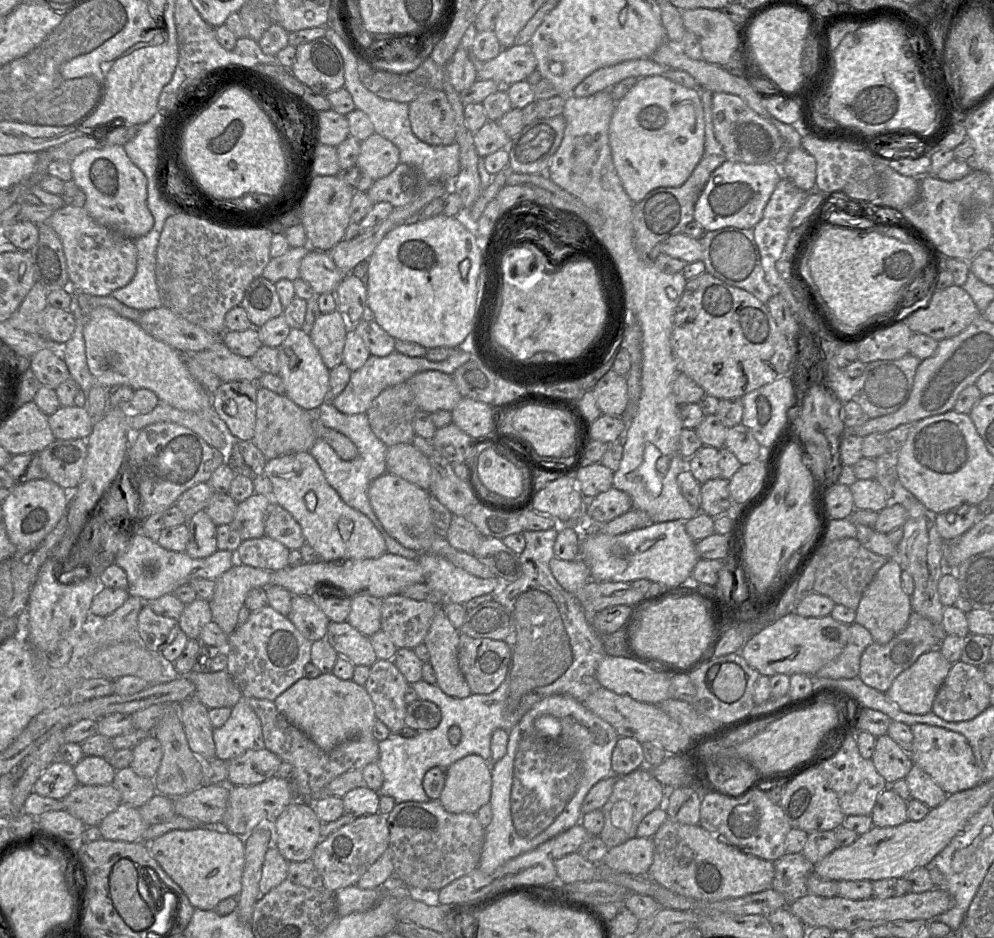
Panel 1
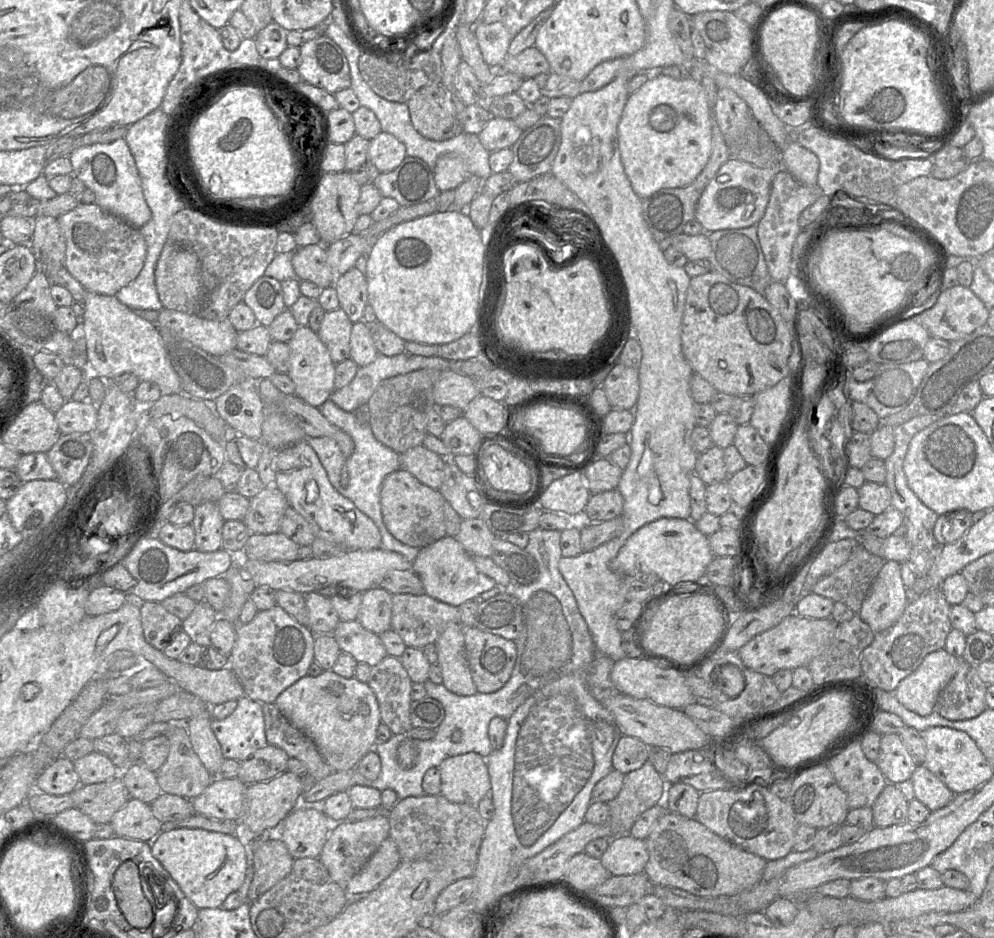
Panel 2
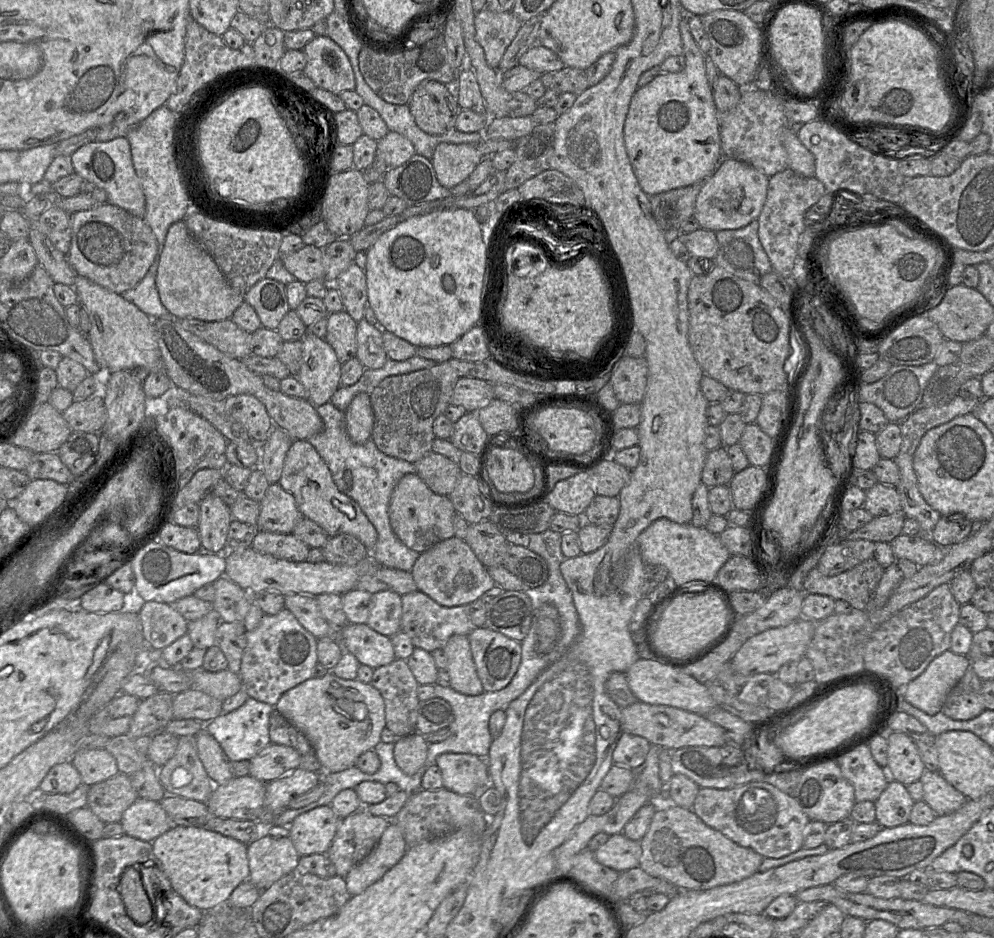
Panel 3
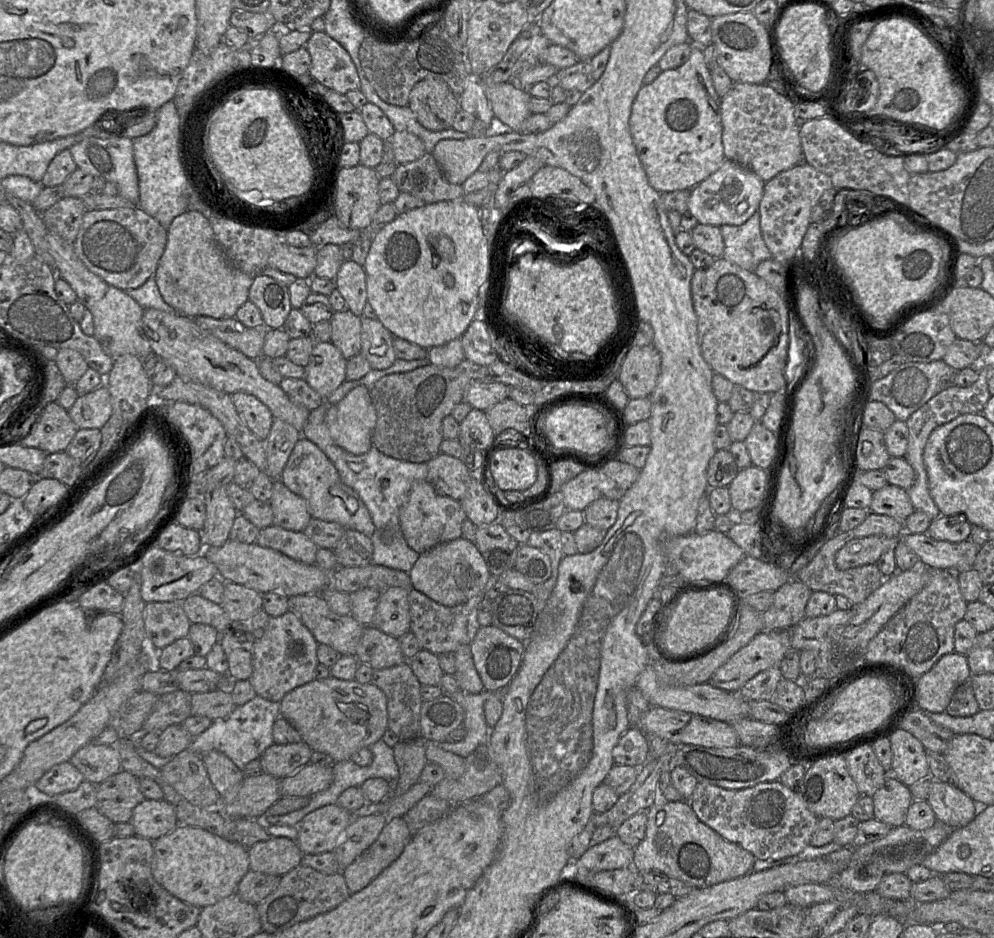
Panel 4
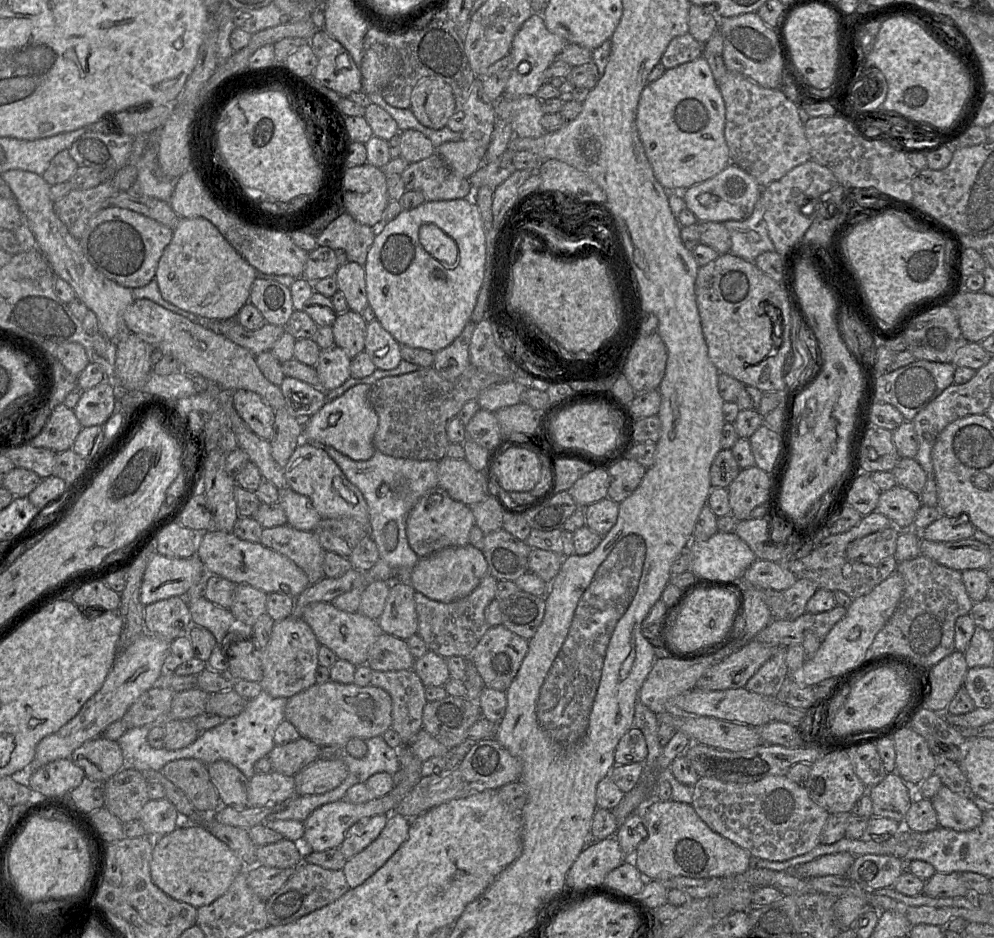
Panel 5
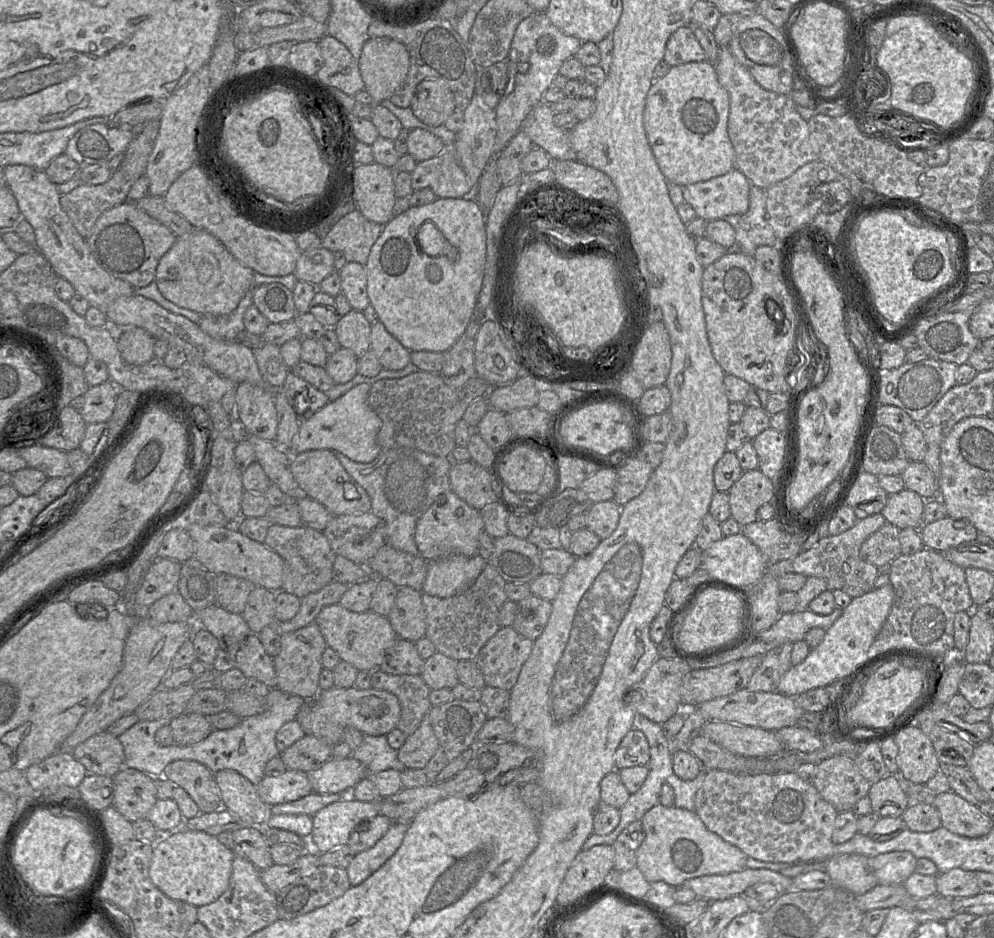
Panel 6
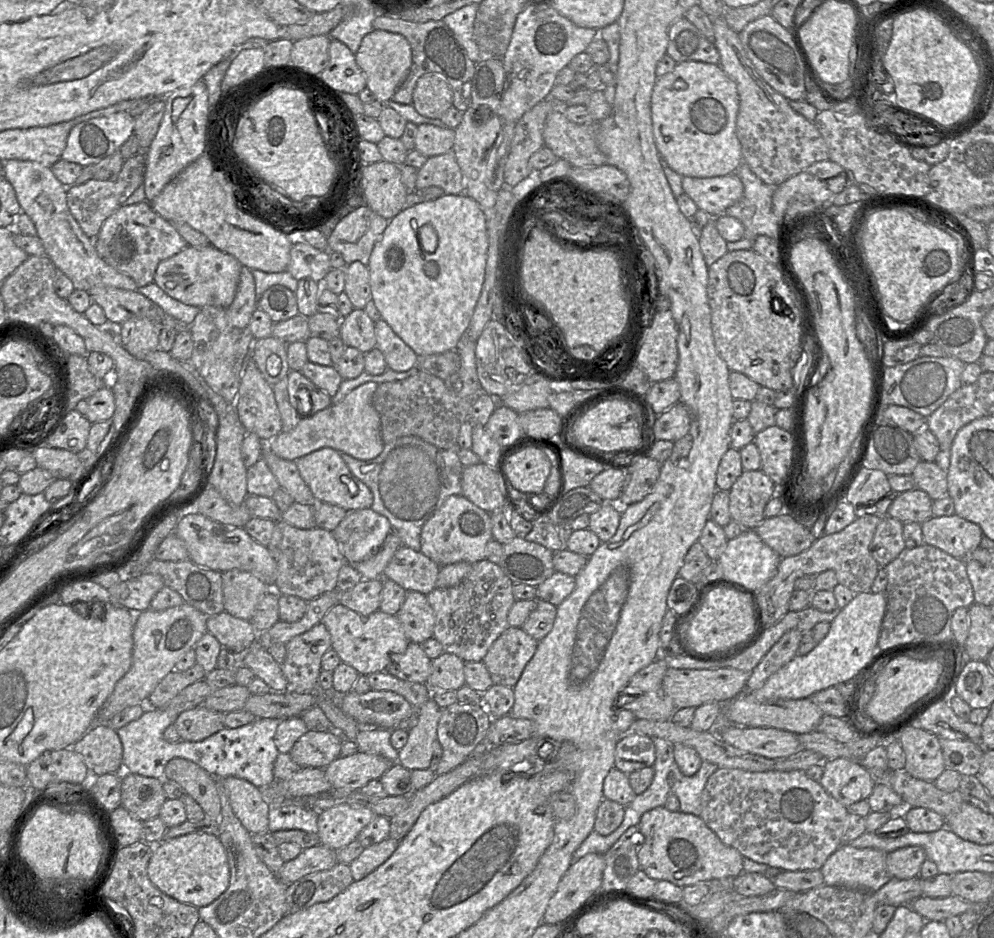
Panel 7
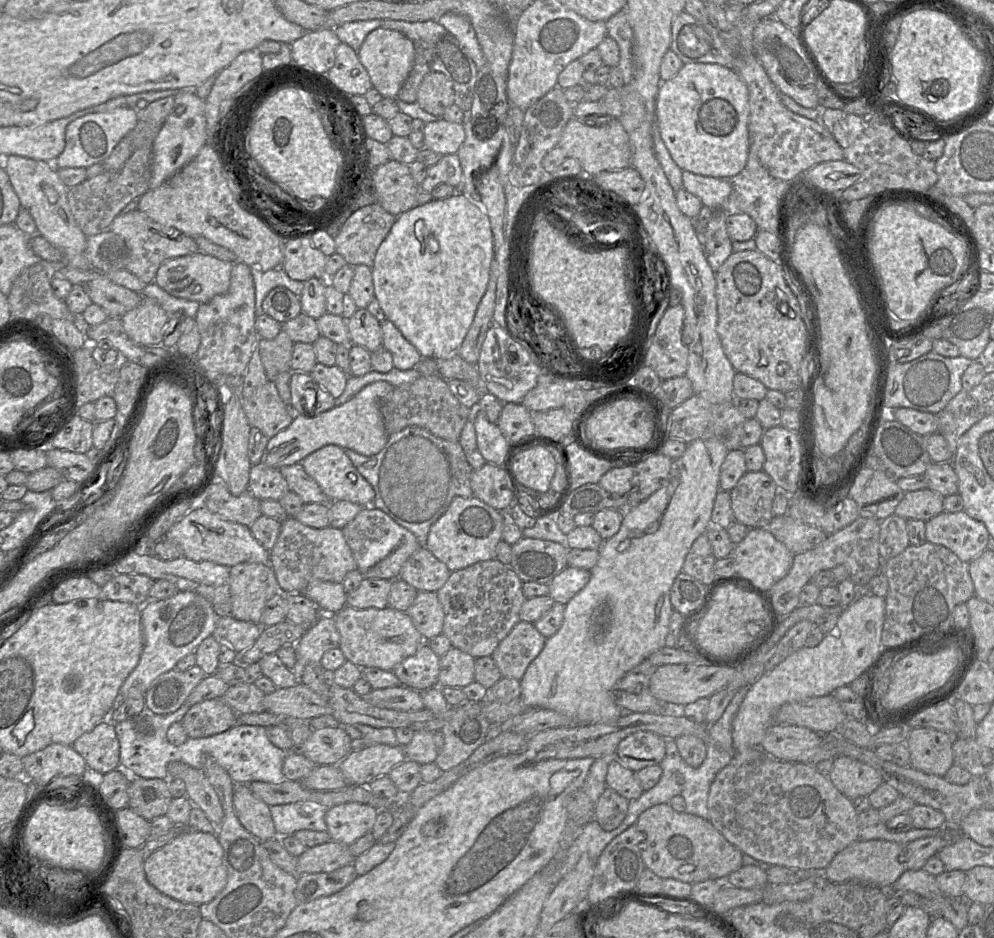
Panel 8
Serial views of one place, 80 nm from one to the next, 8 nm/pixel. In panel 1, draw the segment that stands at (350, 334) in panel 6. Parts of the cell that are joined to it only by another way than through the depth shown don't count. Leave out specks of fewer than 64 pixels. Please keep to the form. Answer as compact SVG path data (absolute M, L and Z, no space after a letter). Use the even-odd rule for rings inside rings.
M338 310L322 313L309 331L309 336L330 370L343 363L345 339L350 325Z

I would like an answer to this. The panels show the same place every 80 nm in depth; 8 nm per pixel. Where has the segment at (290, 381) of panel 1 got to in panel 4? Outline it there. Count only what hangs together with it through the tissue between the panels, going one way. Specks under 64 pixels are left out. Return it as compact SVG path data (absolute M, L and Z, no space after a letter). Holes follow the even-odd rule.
M315 342L304 379L326 399L346 380L347 361L332 342Z

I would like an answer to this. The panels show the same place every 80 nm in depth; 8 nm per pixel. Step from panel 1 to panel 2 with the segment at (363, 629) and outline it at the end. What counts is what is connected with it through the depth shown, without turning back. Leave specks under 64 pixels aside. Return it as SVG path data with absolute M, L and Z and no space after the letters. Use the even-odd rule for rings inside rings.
M373 588L362 593L357 621L367 630L380 635L391 629L392 597L382 588Z

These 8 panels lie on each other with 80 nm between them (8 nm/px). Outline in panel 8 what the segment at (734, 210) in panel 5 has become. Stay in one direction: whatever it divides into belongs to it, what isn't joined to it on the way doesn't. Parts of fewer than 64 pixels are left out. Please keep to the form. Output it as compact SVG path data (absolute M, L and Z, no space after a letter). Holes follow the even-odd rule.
M689 171L682 172L682 186L711 209L720 209L732 189L728 179L698 175Z

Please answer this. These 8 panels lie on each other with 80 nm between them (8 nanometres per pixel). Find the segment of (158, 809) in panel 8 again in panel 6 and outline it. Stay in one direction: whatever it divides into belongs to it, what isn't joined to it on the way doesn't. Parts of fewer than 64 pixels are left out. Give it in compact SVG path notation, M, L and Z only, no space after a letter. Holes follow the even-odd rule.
M123 767L113 777L112 806L131 822L147 819L158 800L155 779L158 777Z

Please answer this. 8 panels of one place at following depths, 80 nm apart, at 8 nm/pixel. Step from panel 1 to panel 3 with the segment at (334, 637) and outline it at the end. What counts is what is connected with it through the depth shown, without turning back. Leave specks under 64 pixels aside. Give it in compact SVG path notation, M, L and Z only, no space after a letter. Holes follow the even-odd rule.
M347 623L339 631L343 651L353 654L360 664L372 669L390 664L396 659L391 639L367 624Z

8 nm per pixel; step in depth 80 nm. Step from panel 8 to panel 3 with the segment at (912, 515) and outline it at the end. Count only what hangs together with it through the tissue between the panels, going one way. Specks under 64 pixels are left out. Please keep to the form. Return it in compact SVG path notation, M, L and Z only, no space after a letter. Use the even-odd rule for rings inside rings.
M878 482L864 491L865 501L862 507L874 517L902 513L900 495L895 486Z

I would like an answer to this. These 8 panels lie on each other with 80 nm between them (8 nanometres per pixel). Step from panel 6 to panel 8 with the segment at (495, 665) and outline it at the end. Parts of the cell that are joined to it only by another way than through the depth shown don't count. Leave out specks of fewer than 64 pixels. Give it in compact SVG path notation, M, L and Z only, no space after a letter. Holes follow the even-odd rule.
M519 621L490 655L503 678L521 680L530 663L540 654L546 638L533 623Z

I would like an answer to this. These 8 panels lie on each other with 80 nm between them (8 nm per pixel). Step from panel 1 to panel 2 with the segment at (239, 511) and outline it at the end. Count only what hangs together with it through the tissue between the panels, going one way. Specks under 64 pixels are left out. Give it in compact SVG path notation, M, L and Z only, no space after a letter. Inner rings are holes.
M264 487L250 499L243 523L252 534L278 533L282 517L288 507L285 496L277 487Z

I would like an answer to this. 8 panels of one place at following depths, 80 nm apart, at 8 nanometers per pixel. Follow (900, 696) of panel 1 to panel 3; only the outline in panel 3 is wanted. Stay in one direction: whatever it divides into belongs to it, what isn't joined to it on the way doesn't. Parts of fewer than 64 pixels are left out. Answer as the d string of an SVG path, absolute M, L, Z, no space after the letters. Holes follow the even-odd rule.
M947 650L933 659L922 674L896 694L925 713L935 715L941 711L948 693L970 665L971 660L967 655Z

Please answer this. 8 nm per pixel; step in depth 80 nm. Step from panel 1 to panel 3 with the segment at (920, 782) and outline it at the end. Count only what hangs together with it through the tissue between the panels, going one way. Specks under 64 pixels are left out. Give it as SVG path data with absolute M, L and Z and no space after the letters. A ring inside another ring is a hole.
M925 769L919 781L923 785L923 801L932 808L937 816L957 811L968 800L939 772Z

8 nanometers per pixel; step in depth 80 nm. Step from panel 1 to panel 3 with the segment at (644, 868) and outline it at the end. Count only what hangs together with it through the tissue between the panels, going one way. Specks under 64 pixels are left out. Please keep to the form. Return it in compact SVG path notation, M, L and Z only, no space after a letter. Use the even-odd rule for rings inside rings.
M615 834L600 846L594 857L598 863L617 872L638 867L642 855L640 841L627 838L624 834Z

